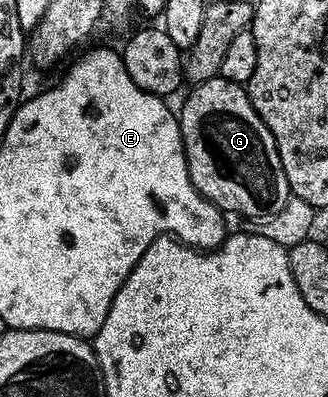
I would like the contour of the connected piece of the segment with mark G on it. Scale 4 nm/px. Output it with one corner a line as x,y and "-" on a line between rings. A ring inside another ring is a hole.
219,76
197,82
191,89
178,117
196,191
229,215
241,214
244,220
265,220
282,211
290,197
286,172
282,172
274,136
252,107
247,89

